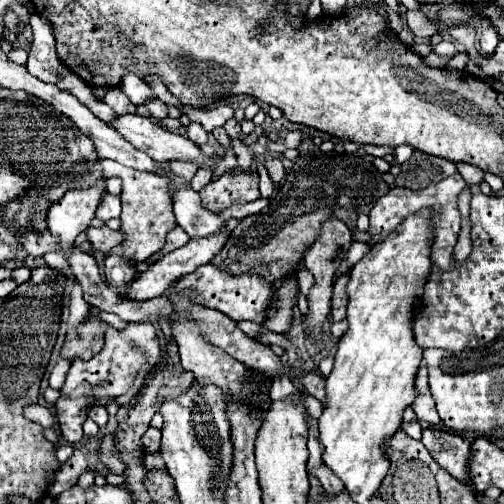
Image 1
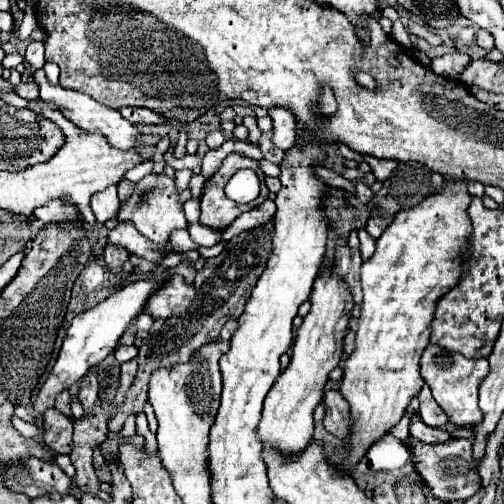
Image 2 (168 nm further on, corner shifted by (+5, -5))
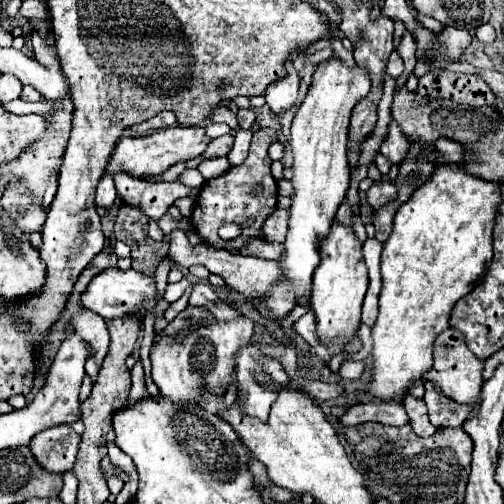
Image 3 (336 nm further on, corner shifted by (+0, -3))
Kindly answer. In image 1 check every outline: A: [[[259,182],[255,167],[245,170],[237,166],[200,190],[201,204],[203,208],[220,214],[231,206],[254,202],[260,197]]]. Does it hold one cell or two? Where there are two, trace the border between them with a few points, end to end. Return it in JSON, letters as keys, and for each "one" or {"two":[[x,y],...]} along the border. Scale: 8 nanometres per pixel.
{"A":"one"}

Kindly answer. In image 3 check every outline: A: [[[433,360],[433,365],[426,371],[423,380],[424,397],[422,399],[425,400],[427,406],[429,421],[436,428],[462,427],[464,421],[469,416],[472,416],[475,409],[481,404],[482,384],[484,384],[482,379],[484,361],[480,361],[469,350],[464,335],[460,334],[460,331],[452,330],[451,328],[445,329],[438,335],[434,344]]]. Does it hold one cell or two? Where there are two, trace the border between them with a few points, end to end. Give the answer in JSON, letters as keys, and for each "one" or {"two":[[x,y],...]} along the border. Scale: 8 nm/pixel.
{"A":{"two":[[424,380],[428,380],[440,394],[457,402],[472,405],[475,408]]}}

